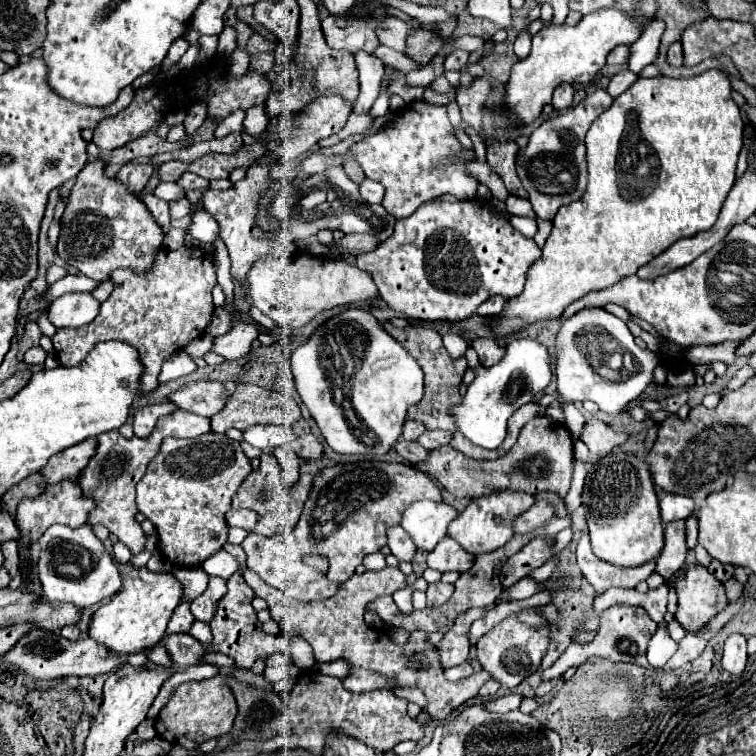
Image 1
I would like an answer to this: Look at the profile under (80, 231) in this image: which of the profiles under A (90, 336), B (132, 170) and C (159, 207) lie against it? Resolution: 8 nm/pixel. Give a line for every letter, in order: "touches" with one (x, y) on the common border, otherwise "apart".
A: touches (136, 271)
B: touches (126, 187)
C: touches (151, 214)

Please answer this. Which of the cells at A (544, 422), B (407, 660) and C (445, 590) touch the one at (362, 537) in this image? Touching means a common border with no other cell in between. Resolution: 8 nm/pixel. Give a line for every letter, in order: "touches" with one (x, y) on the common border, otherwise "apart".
A: touches (430, 477)
B: touches (290, 595)
C: apart

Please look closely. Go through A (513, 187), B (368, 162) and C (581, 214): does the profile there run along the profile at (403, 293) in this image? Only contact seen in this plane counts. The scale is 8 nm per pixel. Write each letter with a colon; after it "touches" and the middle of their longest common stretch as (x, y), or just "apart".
A: apart
B: touches (416, 209)
C: touches (526, 275)

